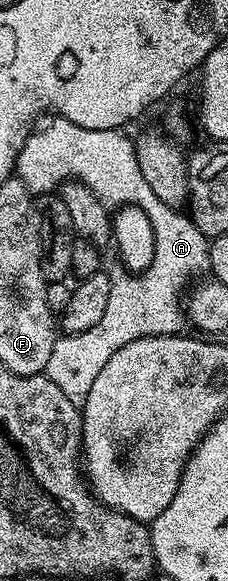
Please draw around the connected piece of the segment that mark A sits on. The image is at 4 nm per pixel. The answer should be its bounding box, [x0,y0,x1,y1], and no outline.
[16,117,211,405]

